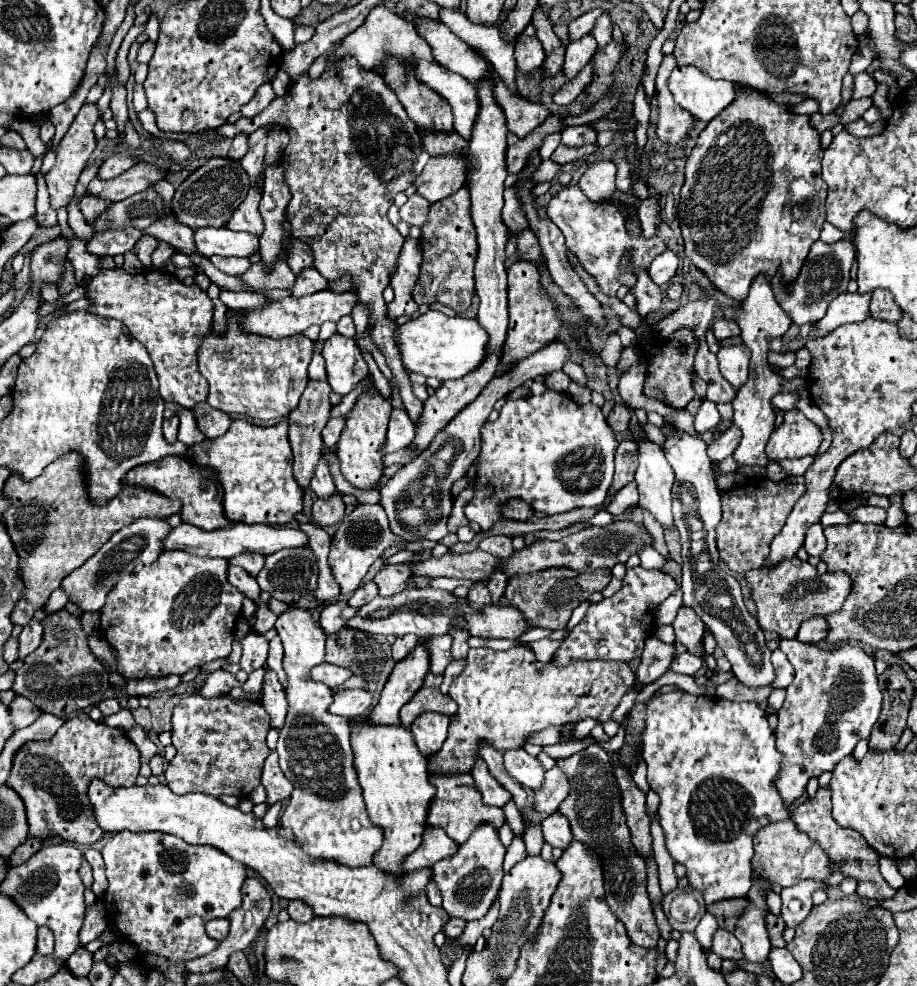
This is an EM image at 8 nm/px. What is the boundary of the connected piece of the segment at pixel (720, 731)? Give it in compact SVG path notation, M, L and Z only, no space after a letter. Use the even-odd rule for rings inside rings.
M673 690L667 694L655 694L647 702L647 724L643 728L641 736L643 744L643 760L647 764L647 782L653 792L659 794L661 804L659 804L659 824L665 832L665 844L669 854L673 856L675 862L683 864L687 868L687 880L689 886L699 890L705 898L705 904L713 904L725 898L741 898L747 896L747 892L753 886L753 868L751 868L751 858L753 858L753 834L771 822L777 820L787 820L789 818L789 808L779 800L779 790L775 788L775 776L779 774L779 764L783 760L783 754L775 746L775 732L767 724L767 714L757 702L731 702L725 698L711 698L711 696L693 696L683 690Z

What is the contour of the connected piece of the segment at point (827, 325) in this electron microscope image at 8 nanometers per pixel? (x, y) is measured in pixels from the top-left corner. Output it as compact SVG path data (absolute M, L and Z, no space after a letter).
M843 292L829 304L827 314L817 322L819 332L829 334L837 326L865 320L869 316L869 300L871 300L869 294Z

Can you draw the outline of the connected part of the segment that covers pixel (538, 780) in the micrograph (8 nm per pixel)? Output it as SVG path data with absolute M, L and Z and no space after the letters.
M515 748L513 752L503 754L505 770L519 780L527 788L539 788L543 784L543 768L537 758L529 756L523 748Z

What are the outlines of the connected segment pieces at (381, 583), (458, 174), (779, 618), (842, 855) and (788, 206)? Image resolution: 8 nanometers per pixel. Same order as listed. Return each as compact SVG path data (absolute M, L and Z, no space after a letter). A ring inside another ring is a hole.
M395 564L395 566L383 566L373 582L379 588L379 596L391 596L401 590L405 590L405 582L411 576L407 564Z
M461 152L443 154L431 158L425 170L415 178L417 194L427 198L429 202L437 202L455 194L467 178L467 160Z
M799 558L775 564L775 568L759 568L745 572L747 586L751 588L751 598L757 606L757 620L763 630L775 632L779 638L795 638L799 624L813 616L823 616L837 612L851 590L851 580L845 572L839 574L817 574L817 570Z
M829 786L819 788L813 798L807 798L805 802L801 802L791 812L791 820L797 824L797 828L801 832L811 836L811 840L819 842L819 846L827 852L831 864L843 876L857 880L857 894L861 898L885 900L885 898L893 898L895 896L895 888L891 888L885 882L885 878L881 876L881 872L879 872L879 854L863 840L863 836L859 836L859 832L855 832L853 828L839 826L837 820L831 816L831 790L829 790Z
M741 88L735 100L703 128L685 164L685 184L677 206L685 254L711 278L717 290L737 302L747 298L749 284L759 272L771 278L781 268L785 282L795 280L811 244L819 240L827 216L827 184L821 178L823 150L819 132L813 128L811 116L799 116L791 108L793 104L779 104L765 92Z

